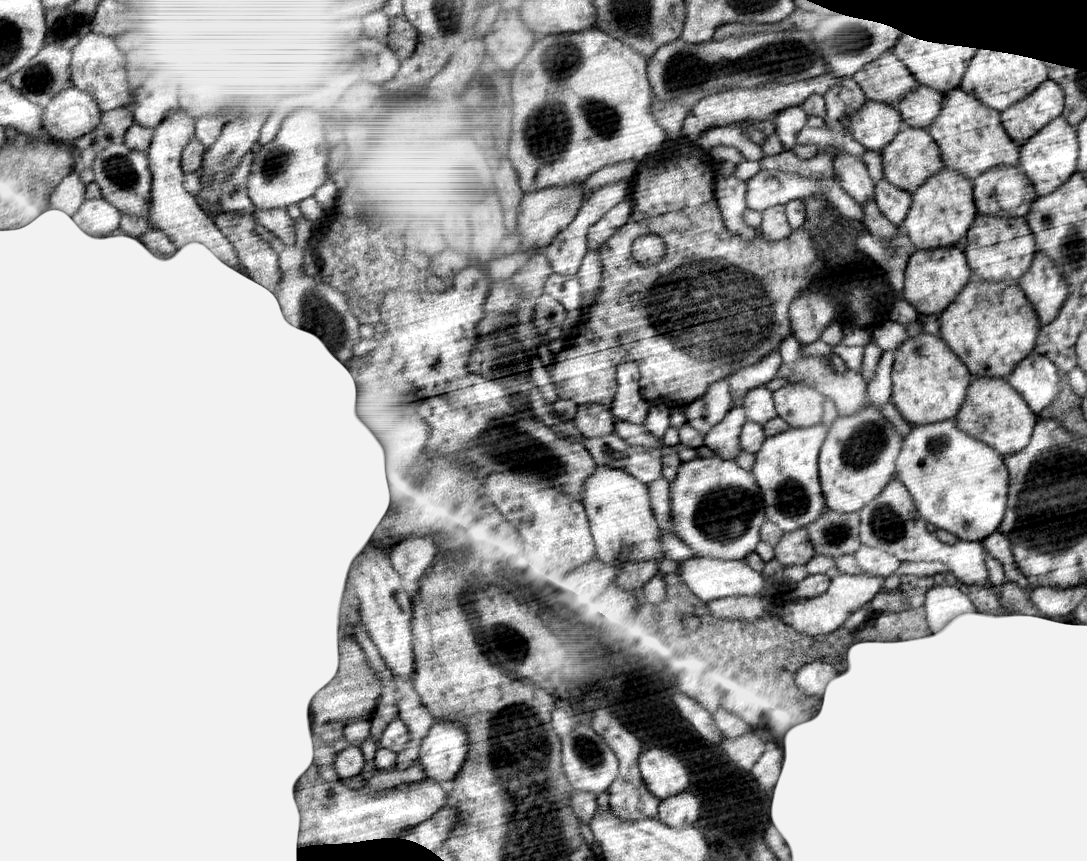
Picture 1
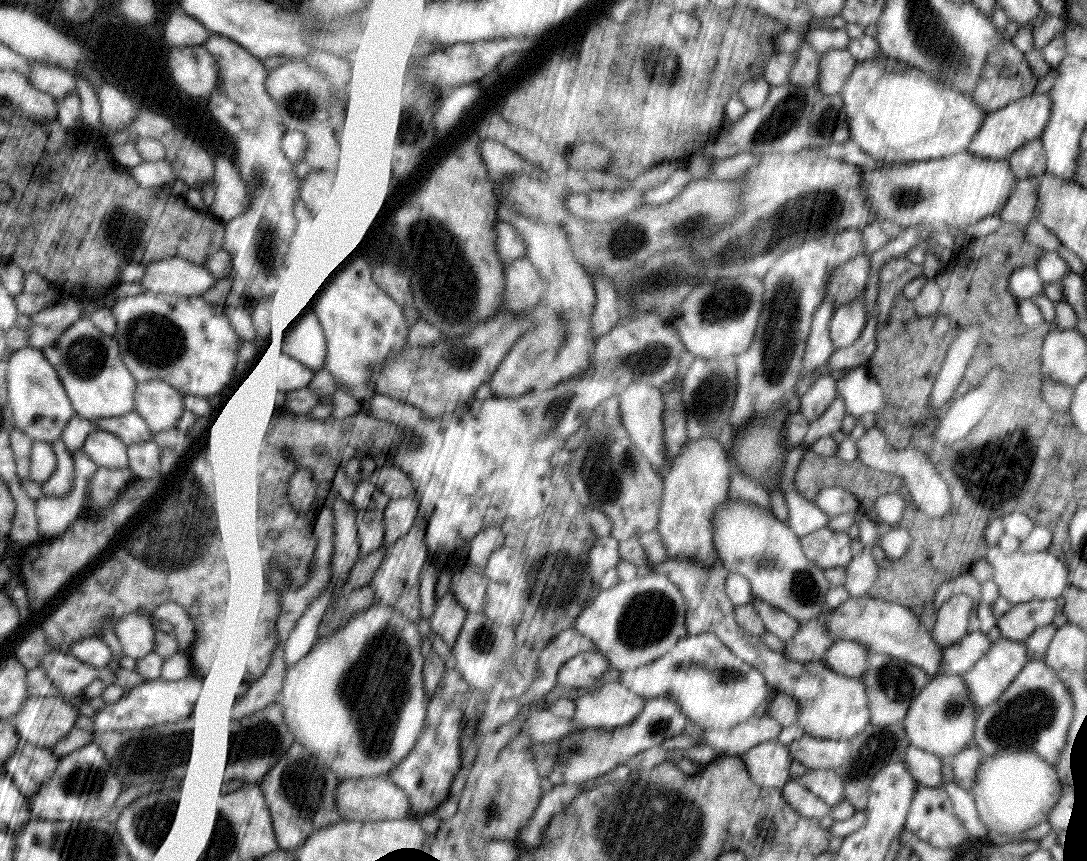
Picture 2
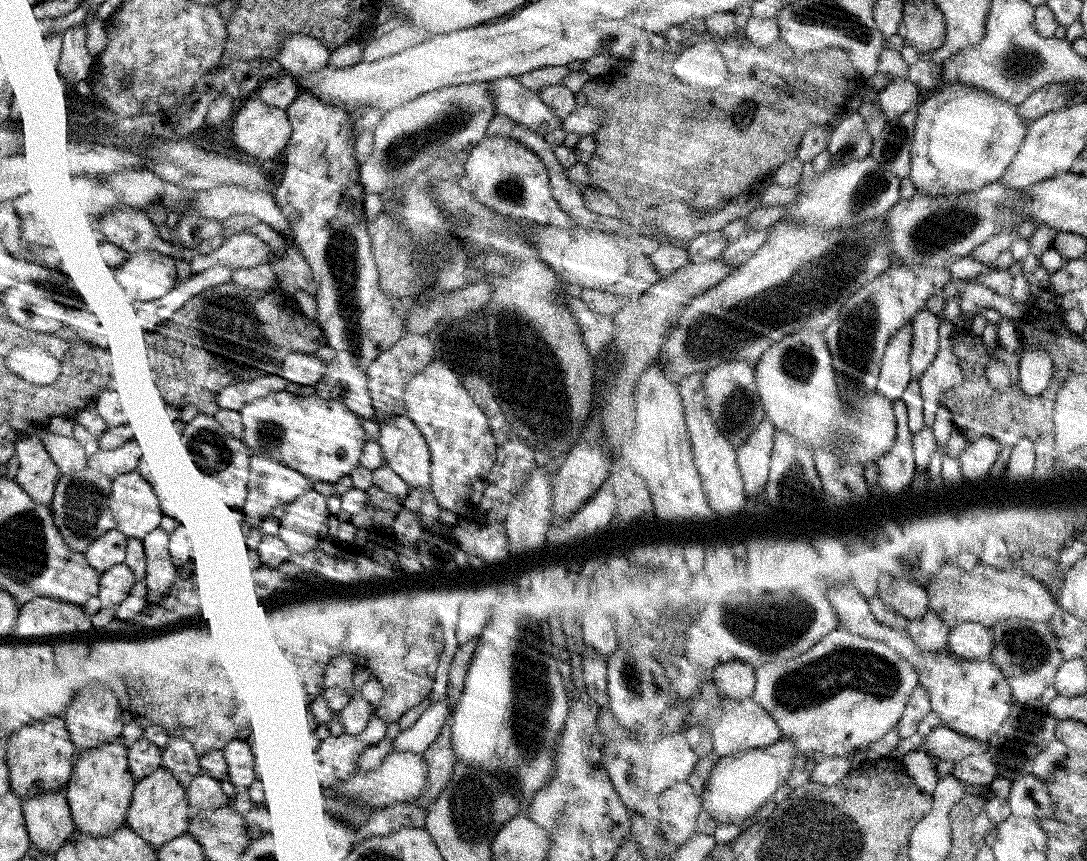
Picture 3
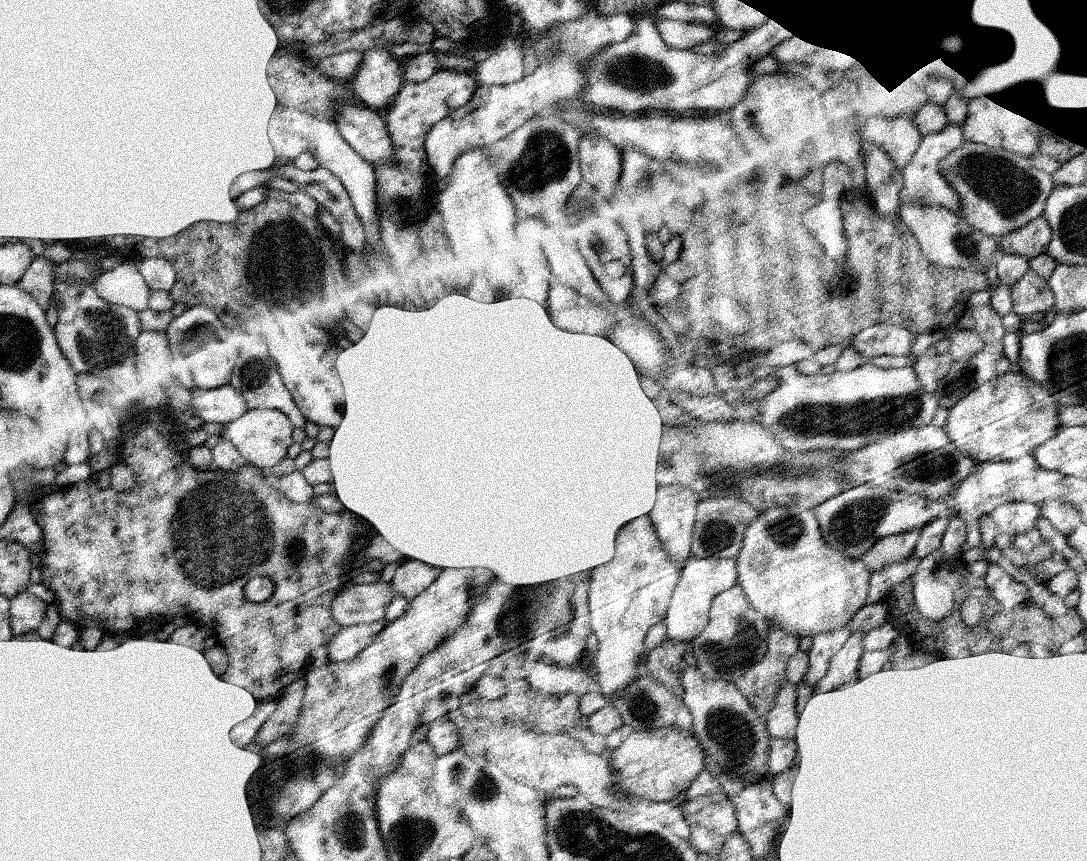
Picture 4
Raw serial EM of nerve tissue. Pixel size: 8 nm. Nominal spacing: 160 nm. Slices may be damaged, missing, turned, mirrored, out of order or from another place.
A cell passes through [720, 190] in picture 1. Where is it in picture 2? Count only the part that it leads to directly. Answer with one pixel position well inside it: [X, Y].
[135, 633]

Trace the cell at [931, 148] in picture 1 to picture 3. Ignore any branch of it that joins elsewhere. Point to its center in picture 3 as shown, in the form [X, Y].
[158, 811]

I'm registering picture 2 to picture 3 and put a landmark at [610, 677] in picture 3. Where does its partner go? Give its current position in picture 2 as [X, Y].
[464, 651]

